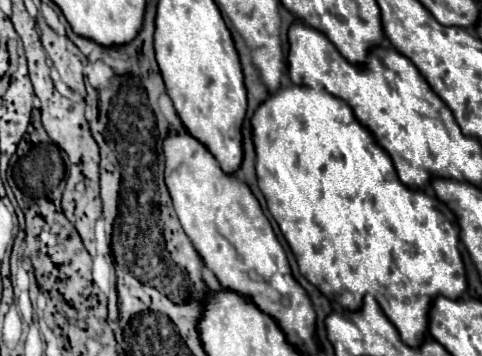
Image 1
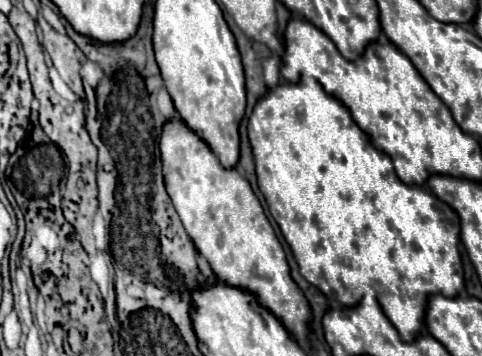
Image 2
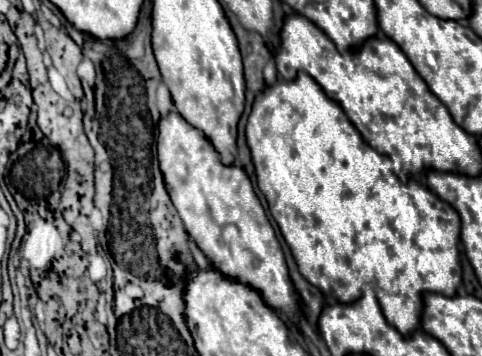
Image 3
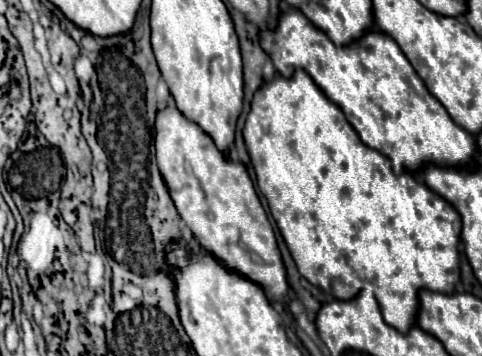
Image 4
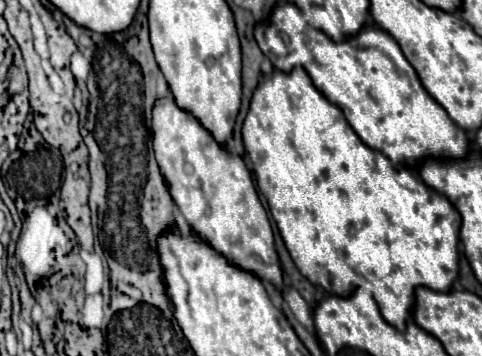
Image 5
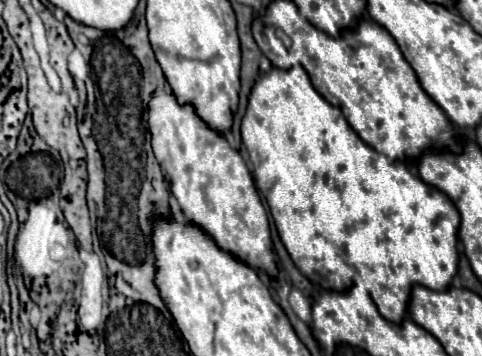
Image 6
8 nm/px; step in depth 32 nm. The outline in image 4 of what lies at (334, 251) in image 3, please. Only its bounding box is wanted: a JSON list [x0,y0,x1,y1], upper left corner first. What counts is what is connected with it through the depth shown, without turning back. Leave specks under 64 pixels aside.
[244,70,460,334]

